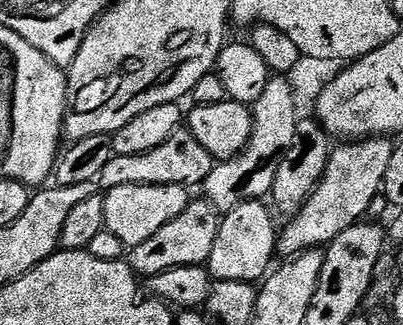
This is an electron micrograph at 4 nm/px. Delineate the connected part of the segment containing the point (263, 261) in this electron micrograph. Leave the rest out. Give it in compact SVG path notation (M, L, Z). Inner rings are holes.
M245 201L221 217L219 235L215 235L215 247L211 247L207 262L209 275L214 281L257 283L270 272L274 264L273 252L276 254L279 249L279 229L273 226L272 216L274 214L268 204Z

